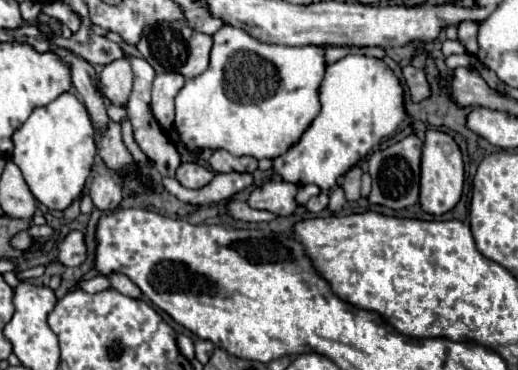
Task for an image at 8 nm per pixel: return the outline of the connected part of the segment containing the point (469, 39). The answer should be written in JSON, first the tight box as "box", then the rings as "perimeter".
{"box":[459,21,479,55],"perimeter":[[[465,21],[459,25],[459,41],[471,55],[475,55],[479,49],[477,47],[477,29],[479,29],[479,23],[475,23],[475,21]]]}

